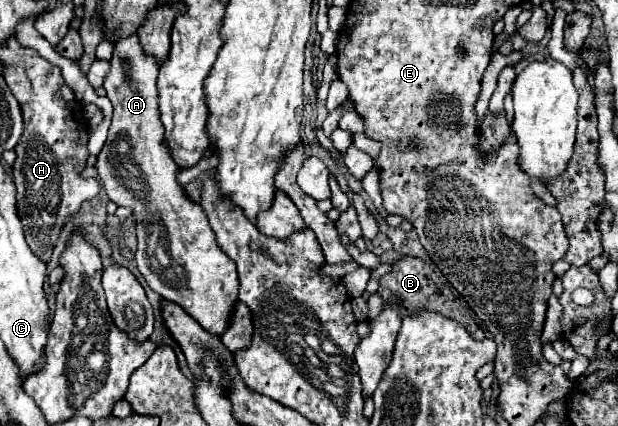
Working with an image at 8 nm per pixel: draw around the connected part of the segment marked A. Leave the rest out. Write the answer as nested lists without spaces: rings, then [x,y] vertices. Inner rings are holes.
[[[138,35],[120,39],[114,45],[110,73],[104,79],[114,115],[108,141],[96,161],[96,171],[108,197],[116,205],[132,209],[136,217],[136,265],[146,283],[166,301],[180,305],[206,331],[222,335],[228,327],[232,307],[238,301],[236,267],[234,261],[220,251],[200,203],[190,201],[178,183],[180,167],[172,161],[170,149],[164,143],[156,77],[158,65],[142,51]],[[122,59],[128,61],[130,81],[126,81]]]

